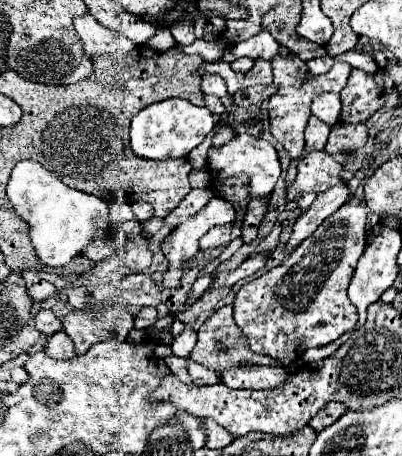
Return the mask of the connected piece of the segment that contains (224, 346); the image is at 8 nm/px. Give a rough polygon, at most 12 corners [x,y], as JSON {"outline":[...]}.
{"outline":[[233,304],[197,332],[191,360],[217,372],[239,362],[281,366],[247,350]]}

